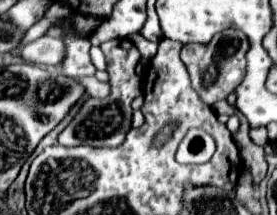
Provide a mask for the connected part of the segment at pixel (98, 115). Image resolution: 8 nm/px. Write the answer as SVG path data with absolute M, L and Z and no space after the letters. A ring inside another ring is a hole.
M112 39L100 45L106 61L108 61L108 73L110 73L110 85L112 93L106 99L86 99L84 107L76 115L76 119L60 133L58 143L60 145L90 145L90 147L118 147L124 143L126 133L132 129L132 99L142 93L142 77L134 73L136 63L140 61L140 53L136 45L130 39Z

